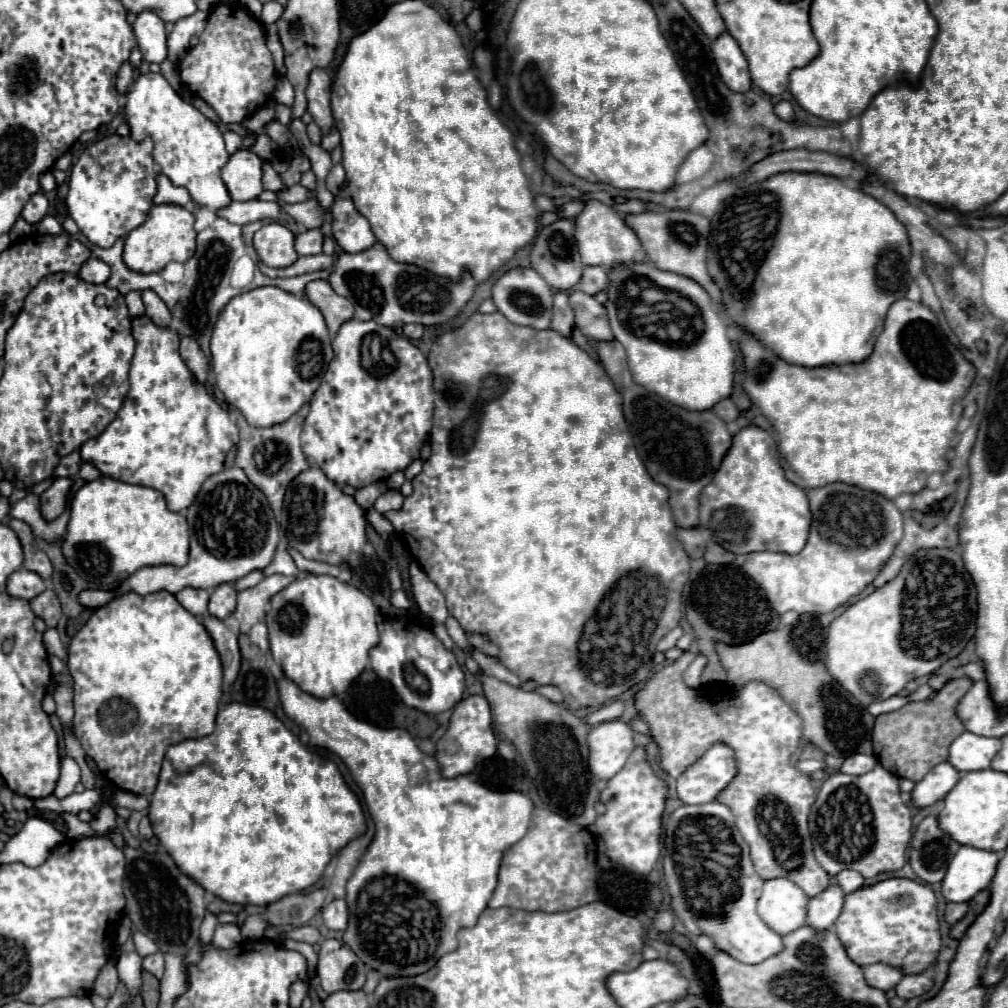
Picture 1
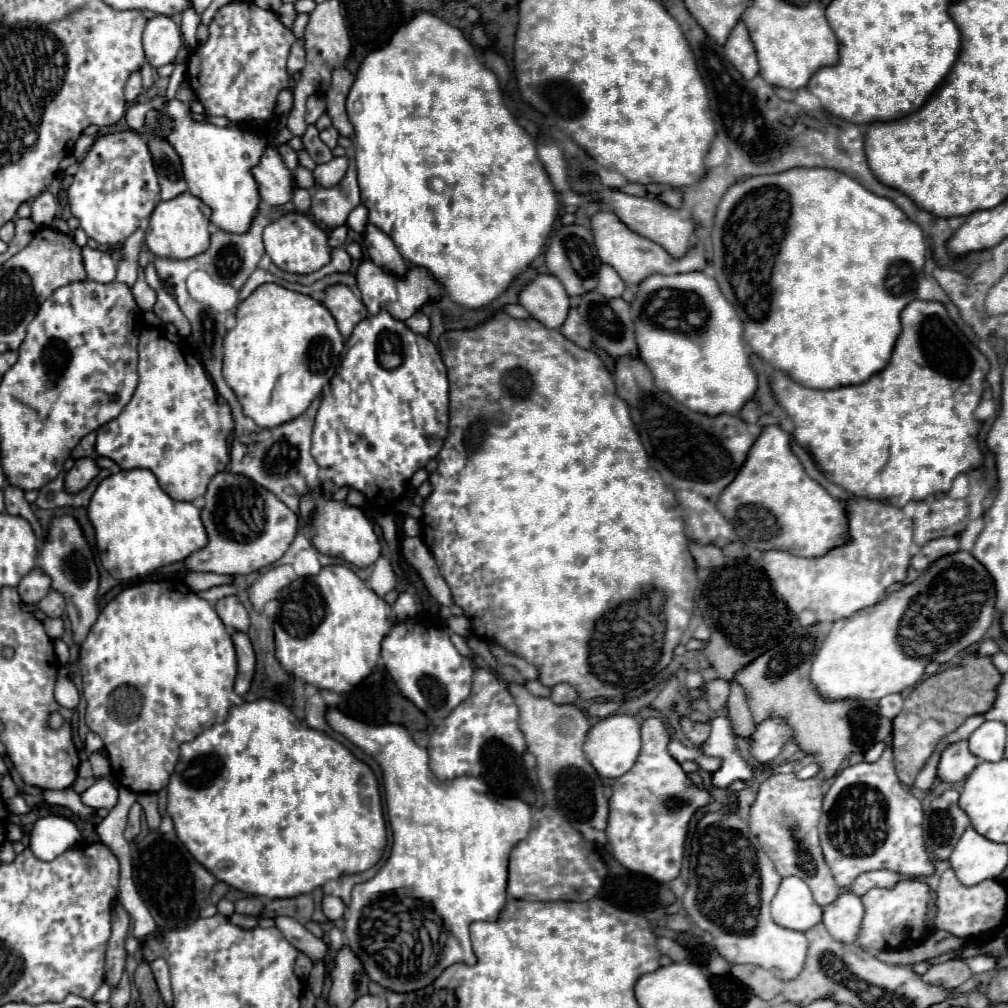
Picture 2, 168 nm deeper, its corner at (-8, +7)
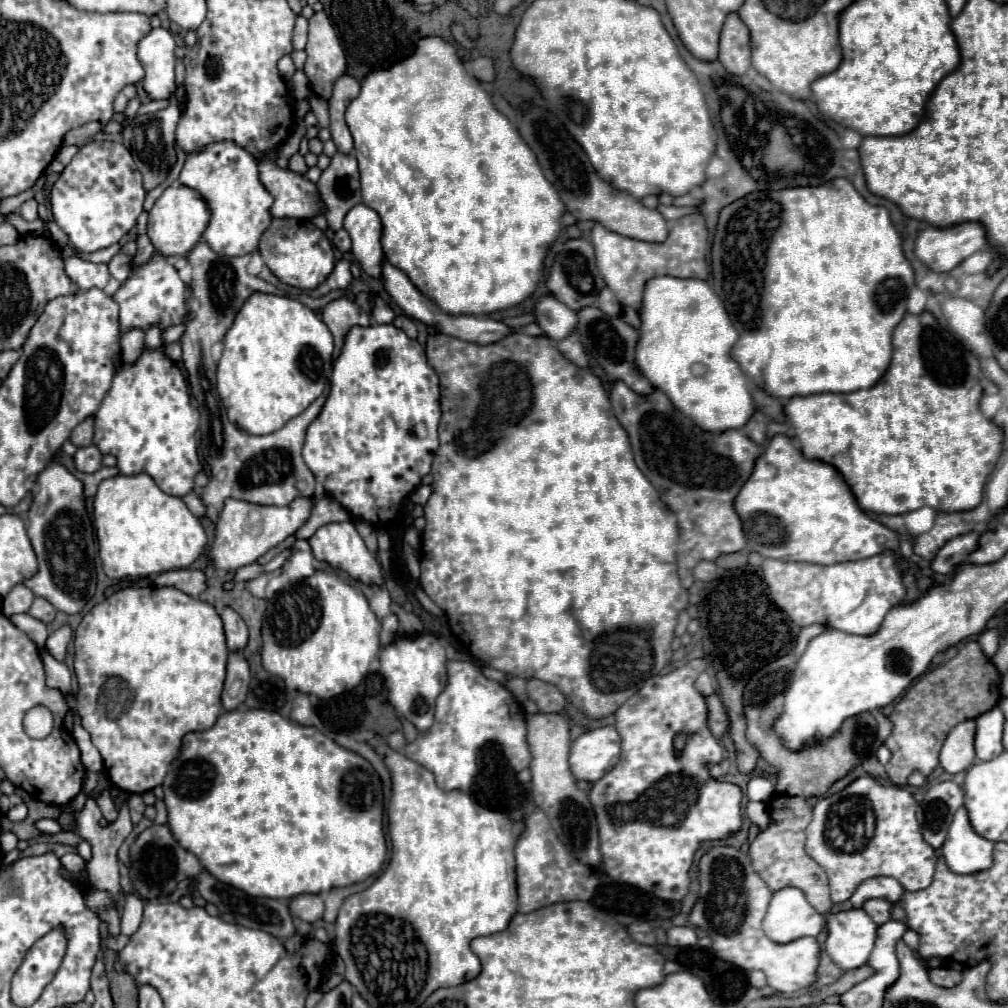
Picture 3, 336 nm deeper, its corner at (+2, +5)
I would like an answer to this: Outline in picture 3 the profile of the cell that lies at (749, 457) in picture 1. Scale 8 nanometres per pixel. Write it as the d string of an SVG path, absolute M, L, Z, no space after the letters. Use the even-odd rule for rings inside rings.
M776 435L766 443L764 453L758 457L750 481L742 487L736 497L736 509L744 521L744 533L748 539L748 549L756 551L770 559L780 561L806 561L832 565L842 561L858 561L884 551L896 555L896 565L902 573L908 573L910 563L900 555L900 533L888 529L876 519L870 519L868 513L858 505L854 493L850 491L844 477L830 463L818 459L806 459L794 441L786 435Z

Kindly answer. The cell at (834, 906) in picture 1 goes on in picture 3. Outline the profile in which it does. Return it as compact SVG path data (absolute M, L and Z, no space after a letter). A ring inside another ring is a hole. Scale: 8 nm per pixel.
M850 909L850 911L840 911L836 915L828 915L828 929L830 929L830 933L828 933L826 945L823 945L823 951L821 951L818 977L808 987L810 991L836 982L845 971L854 971L858 967L866 965L868 957L874 949L874 941L878 937L876 935L878 925L862 909ZM829 966L832 966L832 969Z

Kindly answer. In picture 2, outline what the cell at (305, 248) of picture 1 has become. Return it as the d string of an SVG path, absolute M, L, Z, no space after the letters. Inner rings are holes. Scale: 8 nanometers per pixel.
M342 225L342 227L334 227L330 233L328 233L328 245L330 247L342 247L344 241L346 241L346 233L348 229Z

